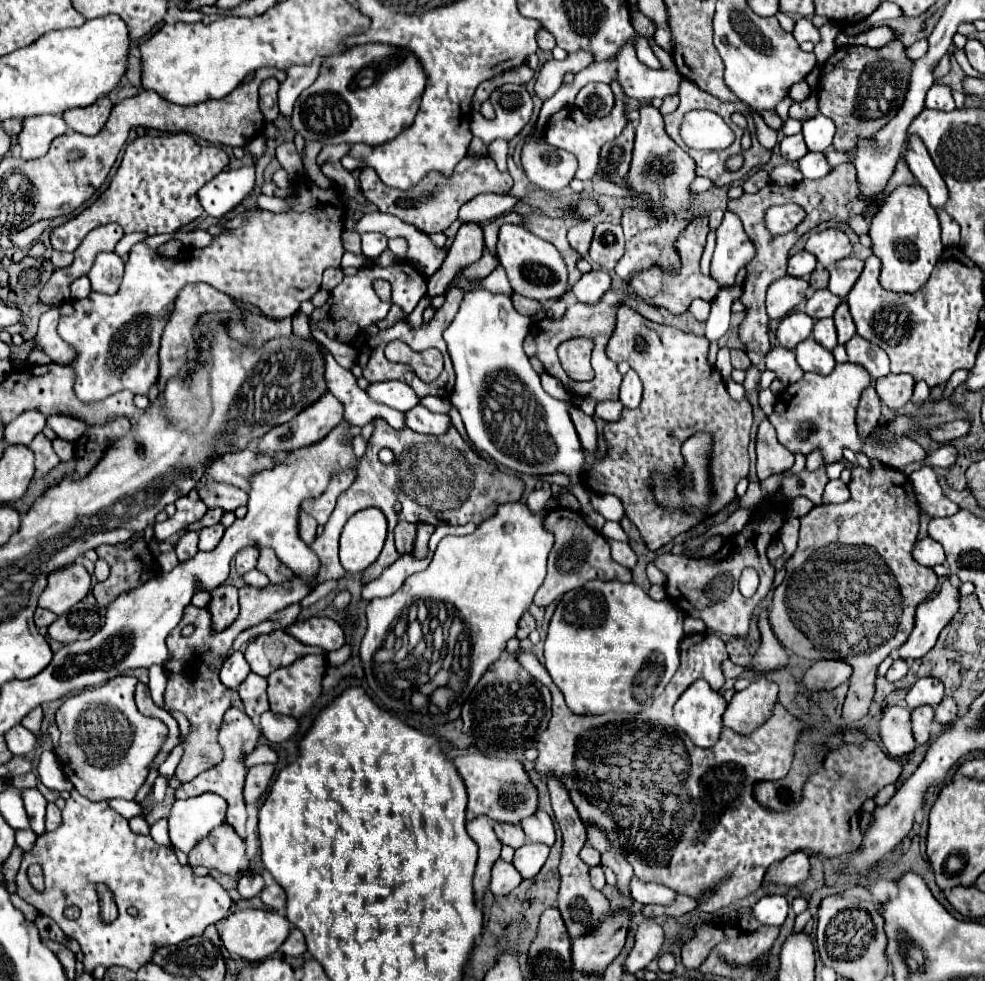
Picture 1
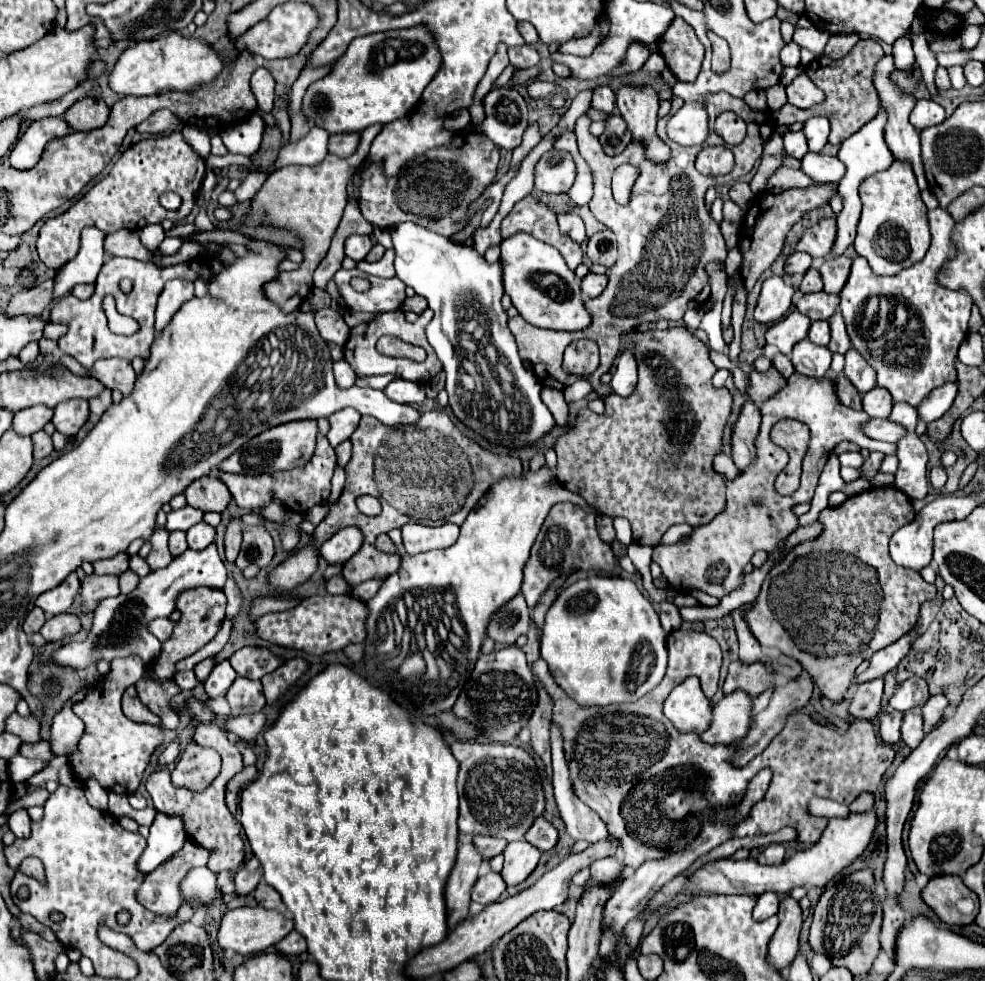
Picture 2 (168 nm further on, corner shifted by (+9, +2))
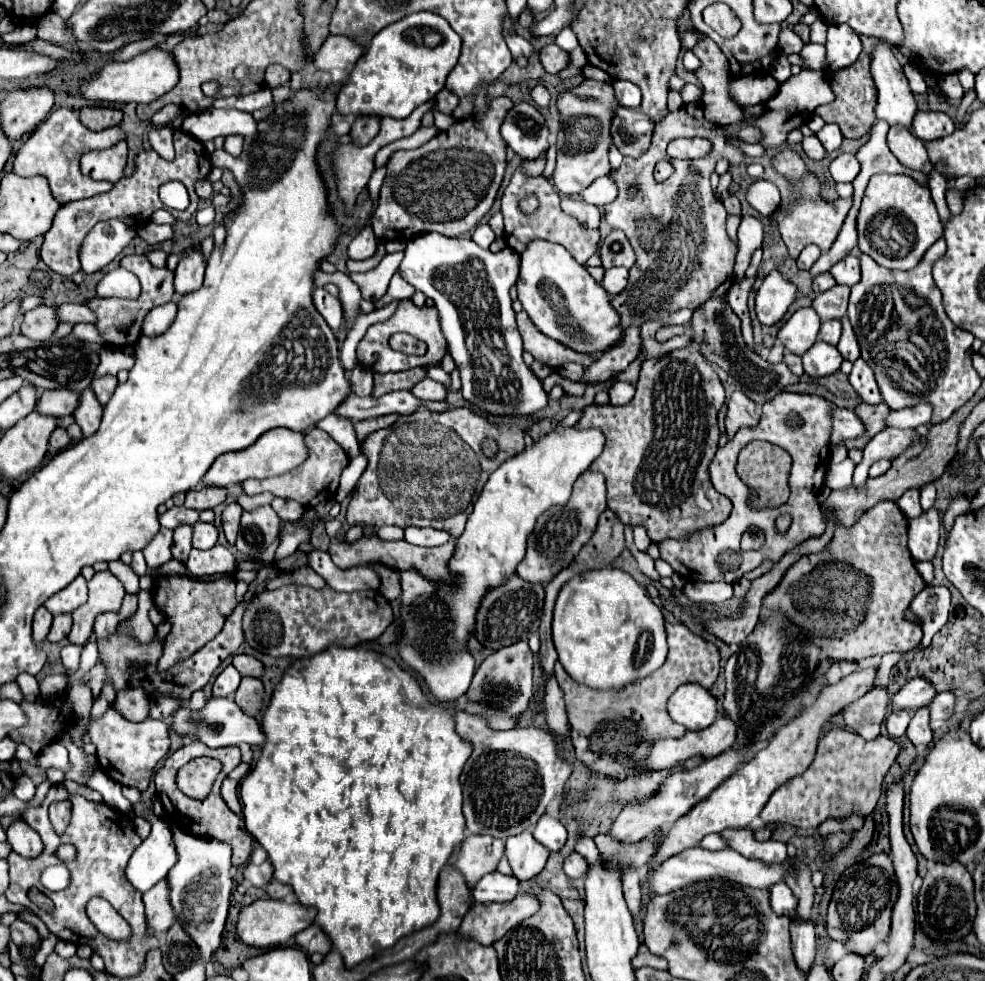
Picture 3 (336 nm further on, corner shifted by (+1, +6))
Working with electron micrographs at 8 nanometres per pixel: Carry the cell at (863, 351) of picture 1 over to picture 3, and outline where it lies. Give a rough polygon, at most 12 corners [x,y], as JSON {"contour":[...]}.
{"contour":[[862,358],[854,362],[850,384],[862,402],[880,404],[874,372]]}

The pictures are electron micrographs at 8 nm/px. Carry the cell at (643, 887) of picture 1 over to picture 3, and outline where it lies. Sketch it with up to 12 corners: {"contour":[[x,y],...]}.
{"contour":[[588,836],[576,840],[574,850],[594,862],[600,856],[594,840]]}

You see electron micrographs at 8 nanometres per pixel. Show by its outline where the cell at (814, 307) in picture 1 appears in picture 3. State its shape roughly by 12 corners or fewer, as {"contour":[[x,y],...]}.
{"contour":[[834,286],[818,294],[812,308],[820,320],[846,314],[850,286]]}

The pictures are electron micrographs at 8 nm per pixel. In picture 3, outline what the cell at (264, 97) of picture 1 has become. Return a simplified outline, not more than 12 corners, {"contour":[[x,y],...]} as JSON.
{"contour":[[284,66],[266,68],[266,86],[280,86],[290,80]]}

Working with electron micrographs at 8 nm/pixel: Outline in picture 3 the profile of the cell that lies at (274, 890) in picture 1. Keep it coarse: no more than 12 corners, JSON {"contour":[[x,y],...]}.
{"contour":[[278,882],[266,886],[270,898],[282,900],[292,894],[292,888]]}

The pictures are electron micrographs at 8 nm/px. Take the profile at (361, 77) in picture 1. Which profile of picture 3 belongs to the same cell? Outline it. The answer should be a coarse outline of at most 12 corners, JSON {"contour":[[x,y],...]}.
{"contour":[[434,12],[372,38],[342,116],[410,116],[444,88],[462,38]]}

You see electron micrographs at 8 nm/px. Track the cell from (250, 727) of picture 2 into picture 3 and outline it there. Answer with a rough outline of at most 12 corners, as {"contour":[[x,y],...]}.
{"contour":[[230,698],[202,710],[182,702],[172,714],[178,736],[208,748],[264,744],[260,724]]}

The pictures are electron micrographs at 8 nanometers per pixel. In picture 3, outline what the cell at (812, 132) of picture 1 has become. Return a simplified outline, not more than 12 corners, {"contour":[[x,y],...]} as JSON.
{"contour":[[826,124],[818,140],[826,152],[834,152],[842,144],[842,132],[836,124]]}

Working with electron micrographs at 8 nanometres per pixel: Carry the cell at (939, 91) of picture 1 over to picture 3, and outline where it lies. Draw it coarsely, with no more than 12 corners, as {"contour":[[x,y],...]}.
{"contour":[[918,112],[912,134],[932,142],[954,132],[944,112]]}

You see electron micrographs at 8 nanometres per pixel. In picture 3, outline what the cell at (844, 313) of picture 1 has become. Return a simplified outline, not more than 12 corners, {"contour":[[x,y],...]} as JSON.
{"contour":[[846,316],[838,350],[844,360],[856,362],[860,346]]}

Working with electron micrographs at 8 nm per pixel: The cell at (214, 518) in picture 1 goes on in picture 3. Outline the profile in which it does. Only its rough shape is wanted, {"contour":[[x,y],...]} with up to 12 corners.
{"contour":[[172,506],[158,516],[160,526],[174,530],[178,524],[194,526],[198,512]]}

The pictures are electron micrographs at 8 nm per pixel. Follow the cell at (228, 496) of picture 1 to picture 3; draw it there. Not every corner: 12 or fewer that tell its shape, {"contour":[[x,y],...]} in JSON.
{"contour":[[226,490],[186,492],[184,506],[202,510],[222,504]]}

